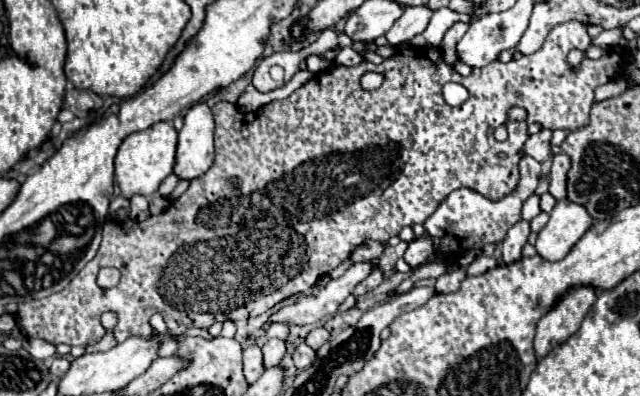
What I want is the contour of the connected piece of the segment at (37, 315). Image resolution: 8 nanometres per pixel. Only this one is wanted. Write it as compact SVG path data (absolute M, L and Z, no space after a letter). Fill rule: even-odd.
M566 21L566 23L560 23L556 25L544 45L532 53L532 55L522 55L520 59L516 61L510 61L510 63L500 63L500 61L492 61L490 65L482 67L482 69L472 69L470 77L462 77L454 71L454 67L448 67L440 55L438 49L434 47L408 47L408 49L402 49L402 53L394 53L390 59L384 59L380 65L374 65L374 63L368 63L368 61L362 61L360 65L356 67L344 67L344 65L334 65L332 69L324 71L324 73L318 73L314 75L306 85L302 85L300 89L296 89L290 97L282 99L282 101L272 101L256 111L240 111L234 103L226 103L226 101L220 101L212 107L212 113L214 113L214 121L216 121L216 159L214 159L214 165L200 177L200 179L194 179L190 181L190 187L186 189L186 193L174 201L164 213L156 215L156 217L148 217L146 221L130 221L128 225L128 219L124 221L106 221L104 223L104 237L102 237L102 245L96 253L96 257L70 281L70 285L56 293L56 295L50 295L46 299L36 299L36 301L28 301L28 303L20 303L18 305L18 315L16 315L16 321L18 325L26 331L28 337L38 337L38 339L44 339L52 345L58 345L58 343L66 343L66 345L82 345L82 347L88 347L88 345L94 345L98 343L102 337L104 337L104 327L100 323L100 315L106 313L106 311L114 311L118 315L118 323L114 327L114 335L116 335L116 341L122 343L126 341L128 337L160 337L160 333L156 333L152 327L150 327L150 317L154 313L160 313L164 317L164 323L166 323L166 329L168 329L168 335L164 335L166 339L176 339L176 335L180 333L180 325L186 327L186 329L192 329L192 327L198 327L198 329L208 329L214 321L220 321L222 319L246 319L246 317L256 317L260 313L266 313L268 309L274 307L274 303L280 303L284 299L288 299L290 295L296 295L296 293L308 293L312 289L312 285L316 283L318 277L322 275L328 275L334 267L338 267L344 259L348 259L352 255L352 251L362 245L364 241L368 239L374 239L374 241L386 241L386 239L392 239L400 233L400 229L404 225L416 225L416 223L424 223L434 211L436 207L448 197L450 191L454 189L460 189L460 187L470 187L474 191L480 191L484 197L488 199L502 199L504 195L508 195L508 191L512 191L512 187L516 187L516 179L518 179L518 161L520 161L520 147L524 145L524 141L528 139L528 133L526 133L526 127L528 123L540 123L542 129L568 129L568 131L578 131L582 127L588 125L588 113L590 113L590 107L594 103L594 91L596 87L616 79L616 73L618 77L624 73L624 51L618 49L612 51L612 53L604 53L600 59L588 59L584 57L582 63L578 67L572 67L568 63L568 53L572 49L578 49L578 51L586 51L588 47L592 45L592 39L590 35L586 33L586 25L584 23L578 23L578 21ZM366 71L380 71L384 75L384 83L376 89L376 91L364 91L360 87L360 75L364 75ZM448 81L454 81L454 83L460 83L468 89L470 97L464 105L460 107L450 107L446 105L446 101L442 99L442 87L444 83ZM510 107L524 107L528 111L528 119L526 121L510 121L506 127L508 127L508 139L506 141L496 141L494 139L494 129L498 125L502 125L506 121L506 113ZM500 153L504 153L506 157L502 159ZM236 177L240 181L238 187L234 187L230 183L230 179ZM102 267L116 267L122 277L120 277L120 283L112 289L100 289L98 283L96 283L96 275Z

